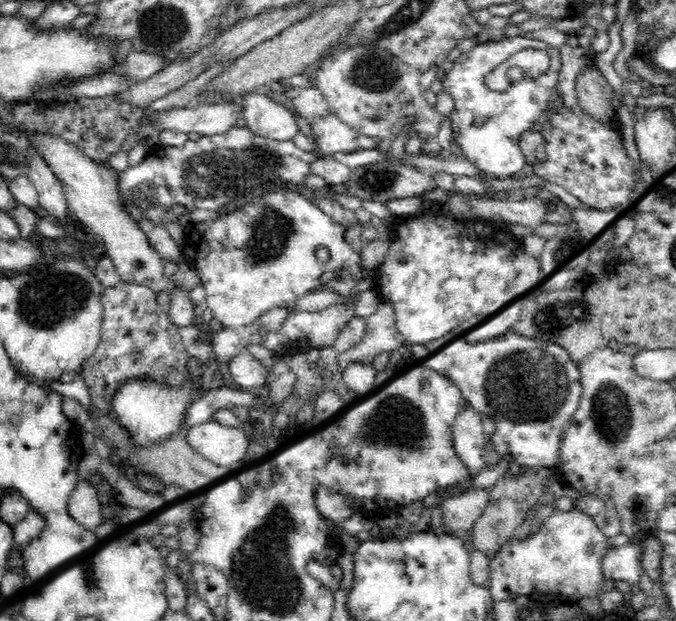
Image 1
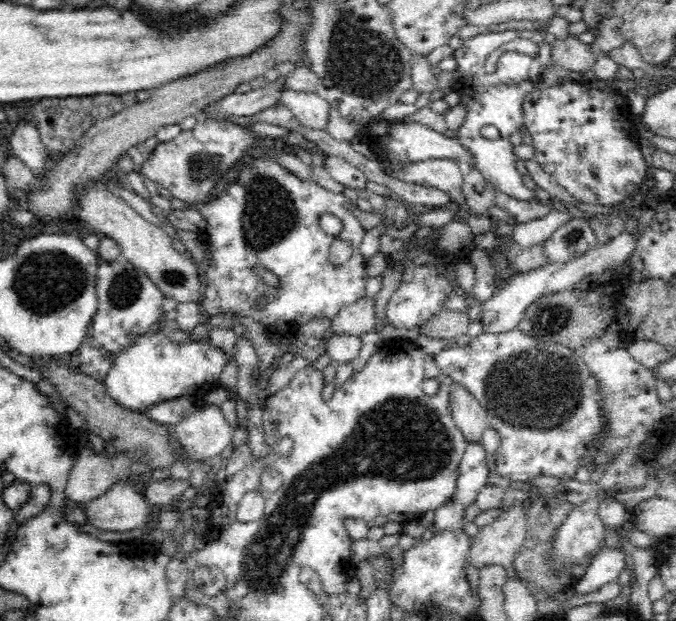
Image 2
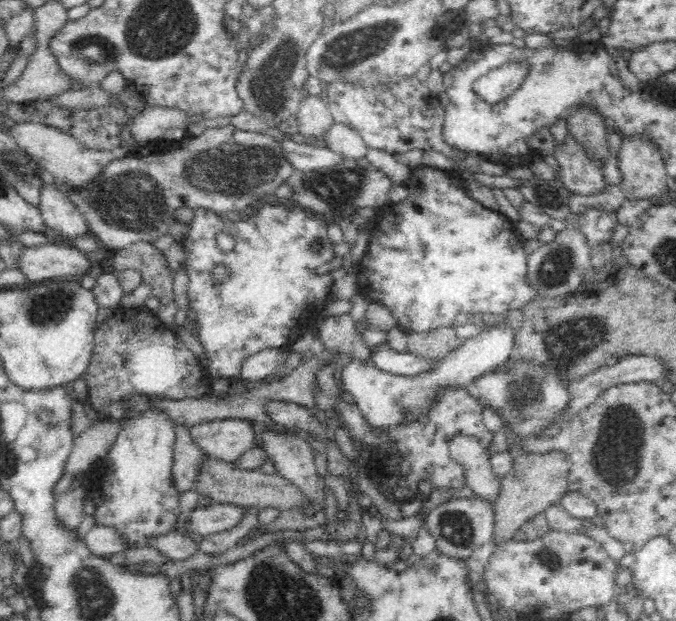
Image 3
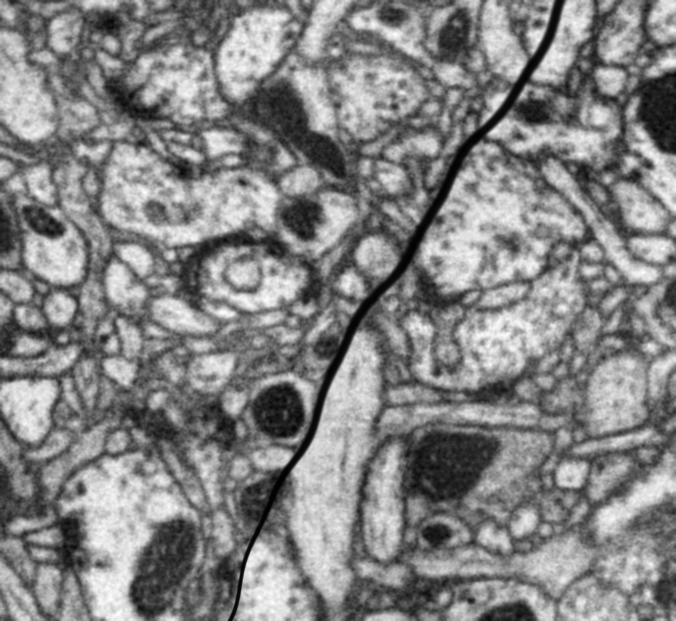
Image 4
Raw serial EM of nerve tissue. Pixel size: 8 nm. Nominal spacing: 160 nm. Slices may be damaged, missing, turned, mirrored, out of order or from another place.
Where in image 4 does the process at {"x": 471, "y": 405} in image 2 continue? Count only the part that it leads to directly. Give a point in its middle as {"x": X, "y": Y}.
{"x": 492, "y": 536}

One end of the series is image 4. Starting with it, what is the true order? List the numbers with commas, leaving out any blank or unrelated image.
4, 3, 1, 2

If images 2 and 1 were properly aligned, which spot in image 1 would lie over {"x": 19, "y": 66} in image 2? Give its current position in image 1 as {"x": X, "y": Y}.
{"x": 21, "y": 69}

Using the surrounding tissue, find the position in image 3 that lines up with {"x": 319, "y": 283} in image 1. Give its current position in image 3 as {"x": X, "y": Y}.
{"x": 312, "y": 273}

